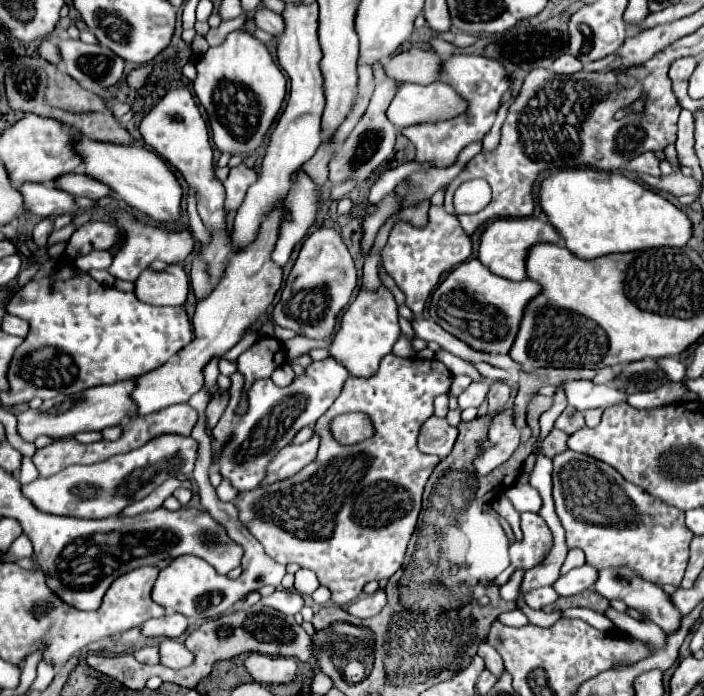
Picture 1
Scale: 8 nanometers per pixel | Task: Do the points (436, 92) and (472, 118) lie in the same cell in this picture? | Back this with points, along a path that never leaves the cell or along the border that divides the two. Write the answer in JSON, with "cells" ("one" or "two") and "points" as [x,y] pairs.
{"cells":"two","points":[[400,131],[419,123],[454,119],[466,111],[466,100],[450,85],[438,82],[437,80]]}

